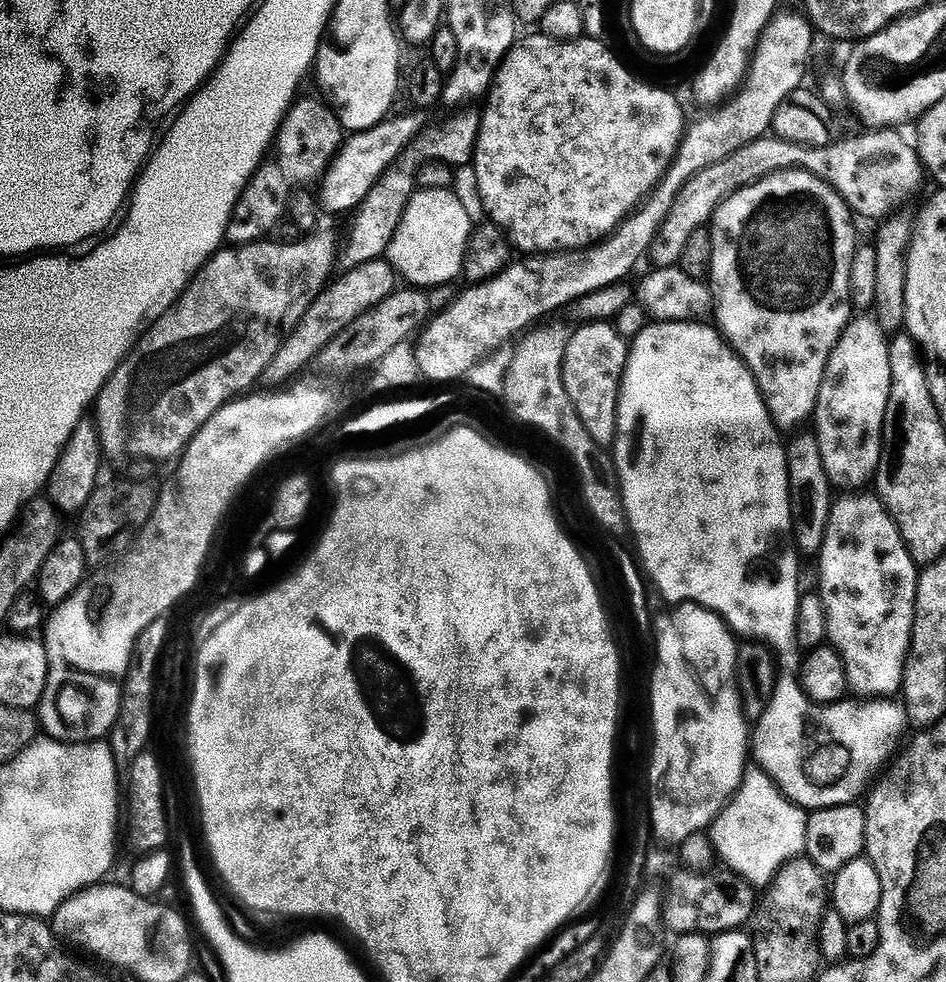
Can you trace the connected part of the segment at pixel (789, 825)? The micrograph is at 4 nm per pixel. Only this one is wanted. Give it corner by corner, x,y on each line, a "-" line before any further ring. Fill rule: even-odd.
752,766
745,771
735,796
712,821
710,843
715,855
721,856
743,883
764,890
784,864
805,851
807,824
805,809
792,803
759,767

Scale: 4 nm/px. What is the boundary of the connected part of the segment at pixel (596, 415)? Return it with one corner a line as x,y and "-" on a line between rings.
584,322
584,325
568,337
568,345
564,351
562,362
562,382
566,388
566,394
574,410
579,426
587,435
587,439
593,444
615,445
616,442
616,415
620,405
620,384
624,381
624,367
628,365
629,341
621,339
617,335
615,327
608,322

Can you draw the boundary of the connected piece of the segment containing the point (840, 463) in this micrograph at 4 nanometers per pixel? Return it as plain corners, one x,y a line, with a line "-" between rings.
857,322
849,323
840,336
840,342
836,345
836,351
828,360
826,366
826,374
822,382
822,390
818,394
818,402
816,403
816,415
814,417
814,434
818,438
818,446
821,450
821,458
824,463
828,479
832,481
837,489
854,488
850,490
860,490
864,483
871,478
876,472
876,467
880,464
880,447
884,444
884,415
890,412
890,401
892,398
892,375
890,374
890,358
888,357
890,348
886,343
886,334
881,330
879,324
869,322
869,324
856,324

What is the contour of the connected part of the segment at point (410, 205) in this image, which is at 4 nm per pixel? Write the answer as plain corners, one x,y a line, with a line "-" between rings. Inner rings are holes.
447,188
420,190
404,206
404,217
386,256
397,273
408,279
405,281
409,285
429,290
435,284
448,284
461,275
473,239
472,220
467,206
454,193

